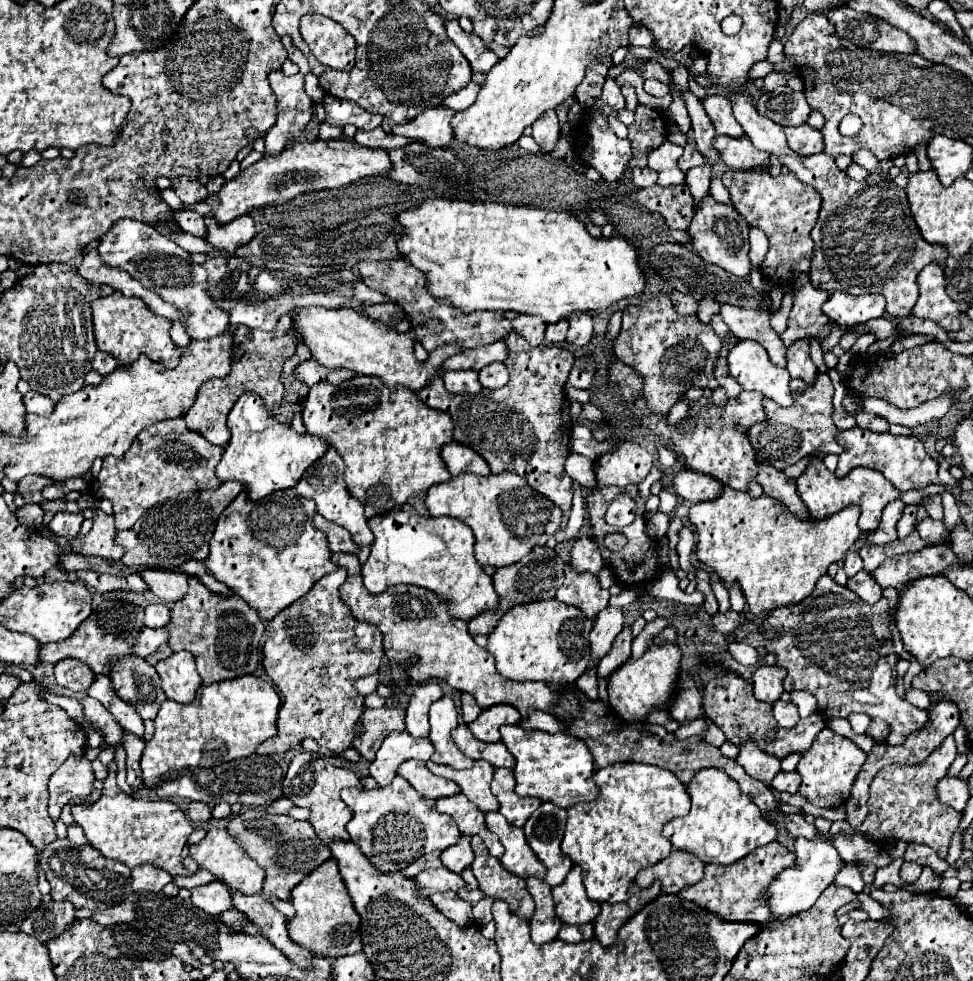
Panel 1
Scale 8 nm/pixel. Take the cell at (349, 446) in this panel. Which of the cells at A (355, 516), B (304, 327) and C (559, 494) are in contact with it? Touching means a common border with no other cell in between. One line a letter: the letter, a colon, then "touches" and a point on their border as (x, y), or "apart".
A: touches (346, 485)
B: touches (386, 383)
C: touches (438, 410)

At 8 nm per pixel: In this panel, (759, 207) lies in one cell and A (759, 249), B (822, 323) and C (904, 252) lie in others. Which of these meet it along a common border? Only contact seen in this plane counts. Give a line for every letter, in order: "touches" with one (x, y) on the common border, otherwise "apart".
A: touches (767, 242)
B: touches (798, 275)
C: touches (817, 216)

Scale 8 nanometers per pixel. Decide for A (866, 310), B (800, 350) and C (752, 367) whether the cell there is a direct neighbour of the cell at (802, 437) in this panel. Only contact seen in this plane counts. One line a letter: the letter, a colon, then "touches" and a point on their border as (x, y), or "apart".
A: apart
B: touches (813, 380)
C: touches (780, 404)

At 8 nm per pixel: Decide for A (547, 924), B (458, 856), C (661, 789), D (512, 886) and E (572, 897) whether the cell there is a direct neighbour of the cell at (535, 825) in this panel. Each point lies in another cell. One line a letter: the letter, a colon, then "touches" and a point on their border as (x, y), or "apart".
A: touches (547, 883)
B: apart
C: touches (562, 839)
D: apart
E: touches (564, 877)

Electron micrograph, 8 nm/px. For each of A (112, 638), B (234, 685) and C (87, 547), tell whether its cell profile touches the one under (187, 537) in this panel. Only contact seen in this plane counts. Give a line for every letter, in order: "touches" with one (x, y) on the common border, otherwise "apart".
A: apart
B: apart
C: touches (119, 545)

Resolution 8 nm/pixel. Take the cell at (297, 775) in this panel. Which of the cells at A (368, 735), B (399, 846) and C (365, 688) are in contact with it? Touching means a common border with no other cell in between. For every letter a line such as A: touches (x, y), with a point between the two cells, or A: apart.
A: apart
B: touches (348, 808)
C: apart

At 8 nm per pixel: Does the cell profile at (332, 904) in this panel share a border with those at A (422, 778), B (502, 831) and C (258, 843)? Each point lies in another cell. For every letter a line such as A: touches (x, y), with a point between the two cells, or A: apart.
A: apart
B: apart
C: touches (307, 875)

